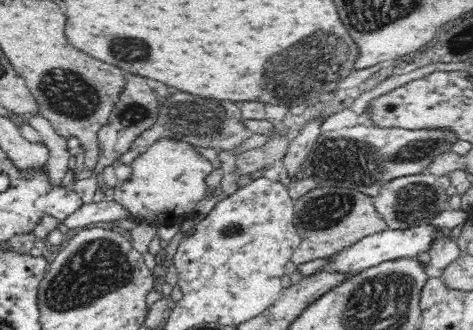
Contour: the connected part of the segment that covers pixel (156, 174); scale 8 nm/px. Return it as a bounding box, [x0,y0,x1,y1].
[113,138,218,229]

